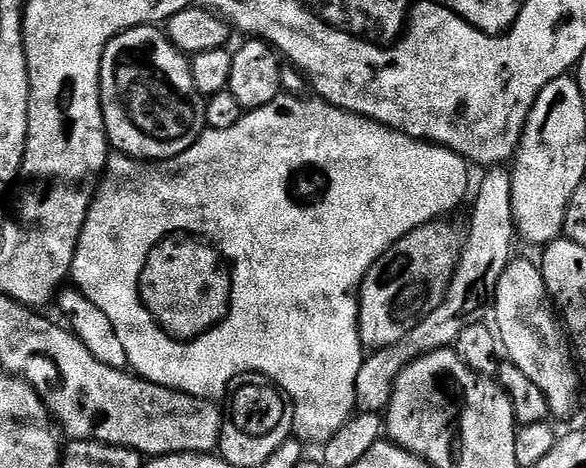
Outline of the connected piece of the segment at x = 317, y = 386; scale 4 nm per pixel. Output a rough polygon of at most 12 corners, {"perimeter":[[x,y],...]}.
{"perimeter":[[279,94],[111,155],[70,267],[143,380],[356,412],[358,291],[472,168]]}

